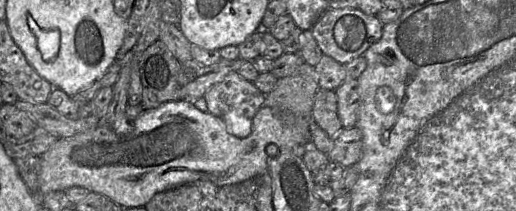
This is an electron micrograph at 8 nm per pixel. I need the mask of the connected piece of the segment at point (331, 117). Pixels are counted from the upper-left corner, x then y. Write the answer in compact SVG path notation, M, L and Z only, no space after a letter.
M319 89L314 100L312 118L330 138L335 137L343 129L338 116L337 96L334 90Z

